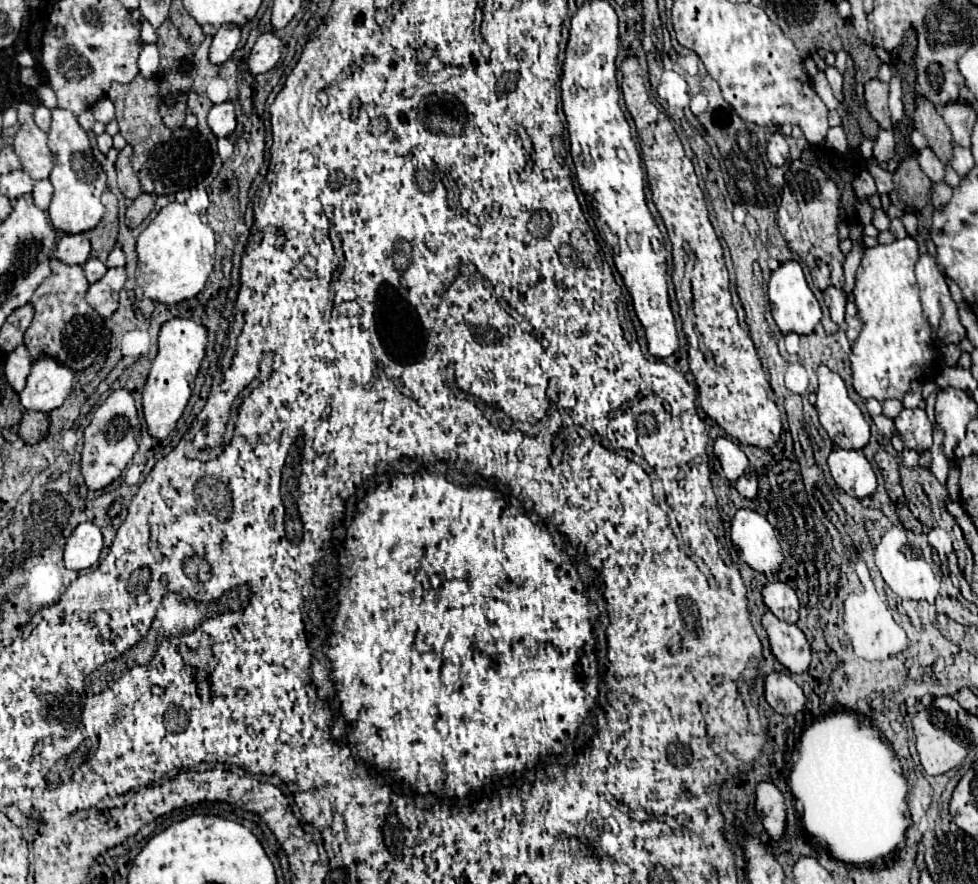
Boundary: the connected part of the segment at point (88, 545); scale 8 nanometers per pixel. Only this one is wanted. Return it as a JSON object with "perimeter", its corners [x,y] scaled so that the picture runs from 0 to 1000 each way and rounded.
{"perimeter":[[[80,593],[65,618],[65,640],[70,645],[92,643],[100,636],[104,622],[104,602],[98,593]]]}

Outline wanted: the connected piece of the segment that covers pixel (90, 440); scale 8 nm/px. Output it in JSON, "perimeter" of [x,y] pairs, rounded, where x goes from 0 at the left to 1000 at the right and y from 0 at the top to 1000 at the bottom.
{"perimeter":[[[117,441],[106,457],[100,459],[92,480],[86,486],[86,509],[84,509],[84,541],[90,554],[104,554],[123,541],[129,525],[141,509],[143,498],[143,475],[139,468],[137,450],[131,441]]]}

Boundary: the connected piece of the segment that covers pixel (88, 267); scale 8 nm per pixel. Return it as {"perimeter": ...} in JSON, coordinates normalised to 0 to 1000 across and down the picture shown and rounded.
{"perimeter":[[[92,292],[92,294],[88,294],[88,299],[86,299],[86,310],[88,310],[88,317],[94,321],[94,319],[100,319],[106,310],[108,310],[108,301],[100,294],[100,292]]]}

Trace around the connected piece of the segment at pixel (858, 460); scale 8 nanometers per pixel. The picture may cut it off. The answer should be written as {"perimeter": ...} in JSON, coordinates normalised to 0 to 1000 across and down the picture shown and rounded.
{"perimeter":[[[853,507],[847,516],[847,529],[855,548],[873,563],[888,563],[896,554],[896,536],[881,509]]]}

